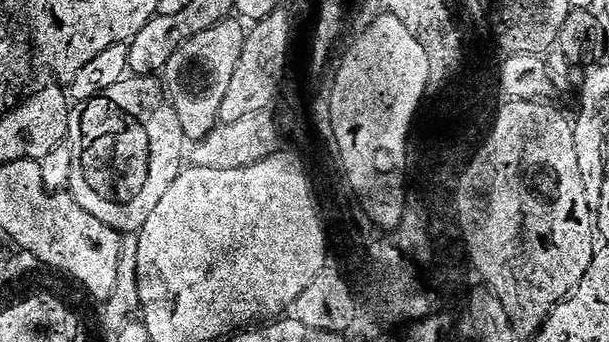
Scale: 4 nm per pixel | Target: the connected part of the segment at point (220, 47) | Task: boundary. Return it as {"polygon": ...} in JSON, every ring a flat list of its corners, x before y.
{"polygon":[[231,20,218,21,213,27,193,35,174,57,163,64,161,77,164,77,165,96,173,111,177,111,181,131,188,142,202,141,215,128,219,121,221,99,225,99,229,78,233,76,233,67,237,67,237,59,241,59,245,25,242,20]]}

